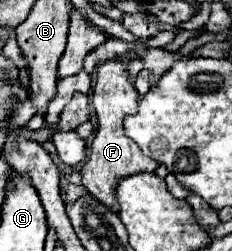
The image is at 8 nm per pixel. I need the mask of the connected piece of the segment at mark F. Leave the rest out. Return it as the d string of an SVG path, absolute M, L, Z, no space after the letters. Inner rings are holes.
M112 58L112 60L96 64L96 84L92 90L92 106L98 116L98 130L88 148L88 158L80 170L82 184L86 186L86 190L92 196L96 196L96 200L100 200L102 204L108 204L108 208L112 208L114 212L118 210L114 200L116 180L124 178L126 174L154 172L158 168L158 162L144 156L138 144L134 144L134 140L130 140L124 134L122 120L126 114L136 112L136 104L138 104L138 90L130 78L128 66L130 66L130 60L124 60L124 58Z

